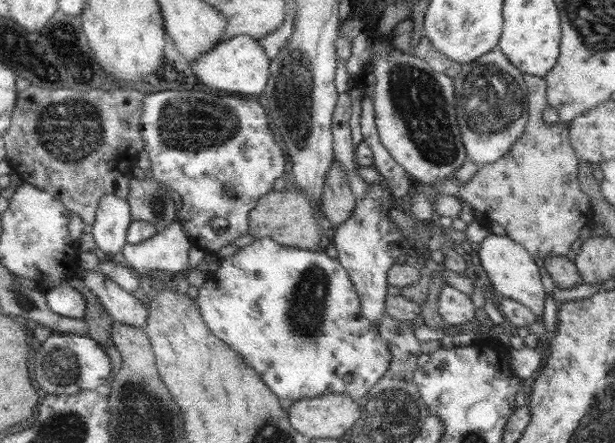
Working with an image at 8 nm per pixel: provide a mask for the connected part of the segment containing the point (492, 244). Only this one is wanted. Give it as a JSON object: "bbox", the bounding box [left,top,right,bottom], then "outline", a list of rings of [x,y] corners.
{"bbox":[477,234,545,321],"outline":[[[491,234],[483,243],[477,246],[477,252],[491,286],[501,296],[526,306],[540,321],[545,290],[543,290],[543,286],[539,282],[537,266],[531,262],[531,258],[529,258],[529,254],[525,252],[524,248],[517,246],[515,240],[509,239],[508,236]]]}

